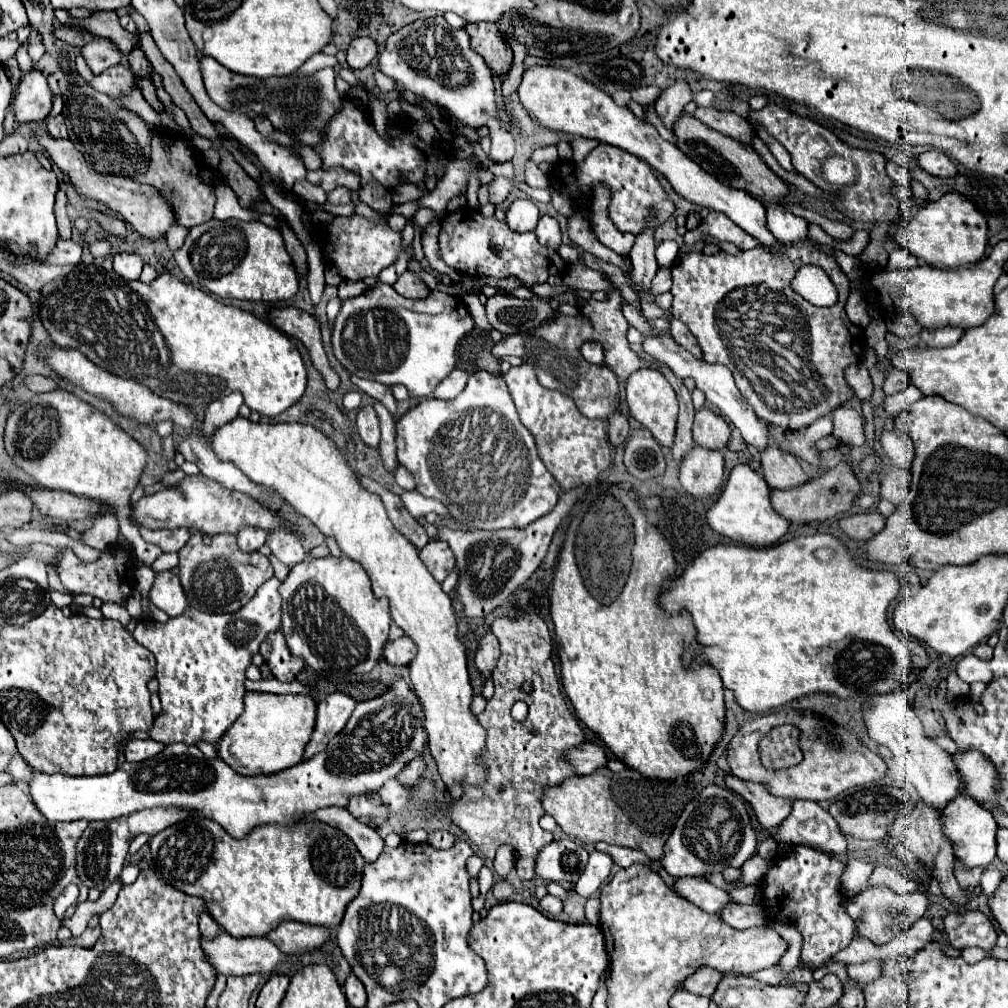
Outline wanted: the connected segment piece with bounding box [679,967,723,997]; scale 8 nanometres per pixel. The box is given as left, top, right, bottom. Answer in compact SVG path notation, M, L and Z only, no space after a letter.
M699 969L695 971L689 979L685 979L679 989L683 991L689 991L689 993L695 993L695 995L703 995L703 997L711 997L711 993L715 991L715 985L719 983L723 975L713 971L713 969Z

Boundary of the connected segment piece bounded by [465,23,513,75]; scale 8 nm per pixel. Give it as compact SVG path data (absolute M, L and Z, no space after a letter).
M467 23L465 31L471 37L473 51L485 59L495 75L501 75L511 67L513 55L495 23Z

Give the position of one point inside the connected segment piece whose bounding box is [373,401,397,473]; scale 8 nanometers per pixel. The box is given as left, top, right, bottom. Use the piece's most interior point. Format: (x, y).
(387, 446)

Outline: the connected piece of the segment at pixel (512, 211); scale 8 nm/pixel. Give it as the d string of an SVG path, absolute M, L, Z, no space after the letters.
M515 199L511 207L507 209L507 225L511 231L517 233L527 233L537 227L539 221L539 209L533 201L529 199Z

